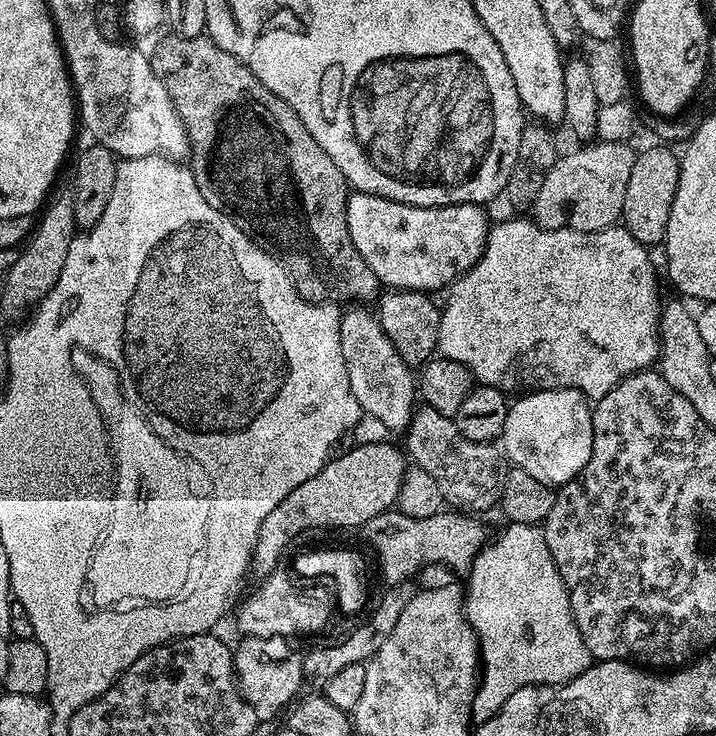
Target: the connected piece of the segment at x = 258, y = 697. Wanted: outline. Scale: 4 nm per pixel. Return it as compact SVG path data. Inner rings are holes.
M249 636L241 639L240 649L234 652L236 675L245 700L264 708L291 705L297 699L304 683L304 658L291 648L283 636ZM264 707L264 708L263 708Z

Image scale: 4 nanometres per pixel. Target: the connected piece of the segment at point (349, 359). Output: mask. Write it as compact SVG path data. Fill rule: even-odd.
M362 306L349 308L352 309L345 309L341 315L339 338L342 341L342 356L346 362L347 377L350 378L351 393L367 417L369 415L384 427L401 433L411 422L418 402L413 371L394 349L373 313L371 315Z

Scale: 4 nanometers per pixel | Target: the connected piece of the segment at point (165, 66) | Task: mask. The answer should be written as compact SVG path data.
M168 34L168 37L153 52L150 52L150 59L152 72L162 82L162 86L166 86L166 94L170 94L170 98L174 102L174 110L178 110L178 118L182 120L184 132L188 136L188 151L190 161L192 160L190 171L196 180L198 190L202 190L202 198L206 198L206 202L210 202L210 206L214 206L214 210L218 210L223 216L229 216L237 224L239 230L242 230L242 234L249 236L259 248L269 252L284 267L286 274L296 287L296 293L304 300L311 300L314 304L341 302L340 300L366 302L362 300L373 299L372 301L375 301L382 288L380 279L376 277L374 270L370 270L370 266L366 266L366 258L362 258L362 254L358 254L354 242L350 242L350 230L346 226L346 206L350 195L350 185L344 179L342 170L338 170L338 166L334 166L330 154L326 154L326 150L322 150L322 146L318 146L318 142L314 142L314 134L310 134L310 130L306 130L302 118L298 118L295 110L282 98L278 98L278 94L274 94L269 88L262 86L262 82L258 82L254 73L237 56L226 54L226 50L222 50L222 46L215 44L212 37L207 34L194 38Z

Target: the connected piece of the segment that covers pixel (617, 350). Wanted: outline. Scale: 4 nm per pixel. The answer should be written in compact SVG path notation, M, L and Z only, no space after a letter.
M532 218L493 223L488 229L488 241L478 262L470 271L454 281L447 293L448 301L443 301L436 343L439 355L443 359L453 360L469 368L481 385L498 388L505 394L520 394L525 390L540 392L550 391L552 388L573 388L580 391L589 401L598 401L615 384L635 372L651 369L657 363L660 354L662 299L660 300L660 284L656 281L656 268L648 261L648 252L649 249L636 241L623 226L604 228L597 232L579 232L572 227L546 229Z

